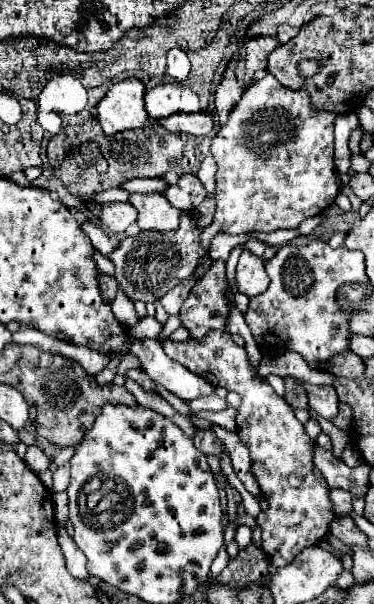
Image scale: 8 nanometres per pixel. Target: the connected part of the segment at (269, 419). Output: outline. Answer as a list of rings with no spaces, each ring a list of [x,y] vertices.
[[[212,329],[204,339],[172,341],[162,339],[164,353],[204,377],[212,385],[226,387],[242,395],[238,423],[238,435],[250,451],[252,471],[268,501],[268,509],[258,515],[258,527],[262,529],[262,549],[274,567],[286,567],[306,547],[316,545],[328,531],[336,517],[330,501],[330,487],[324,475],[314,467],[312,457],[316,443],[306,435],[304,425],[296,419],[288,403],[262,381],[256,369],[250,365],[244,347],[238,347],[226,331]]]

